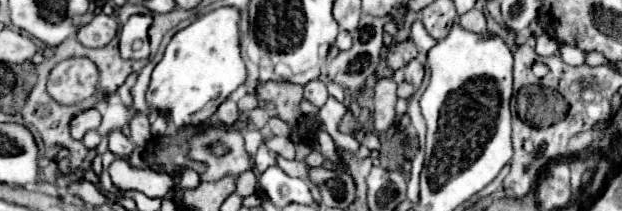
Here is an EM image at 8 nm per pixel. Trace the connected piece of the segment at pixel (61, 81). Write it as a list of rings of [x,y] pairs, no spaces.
[[[69,58],[51,70],[47,92],[59,104],[79,104],[95,94],[99,72],[89,58]]]

